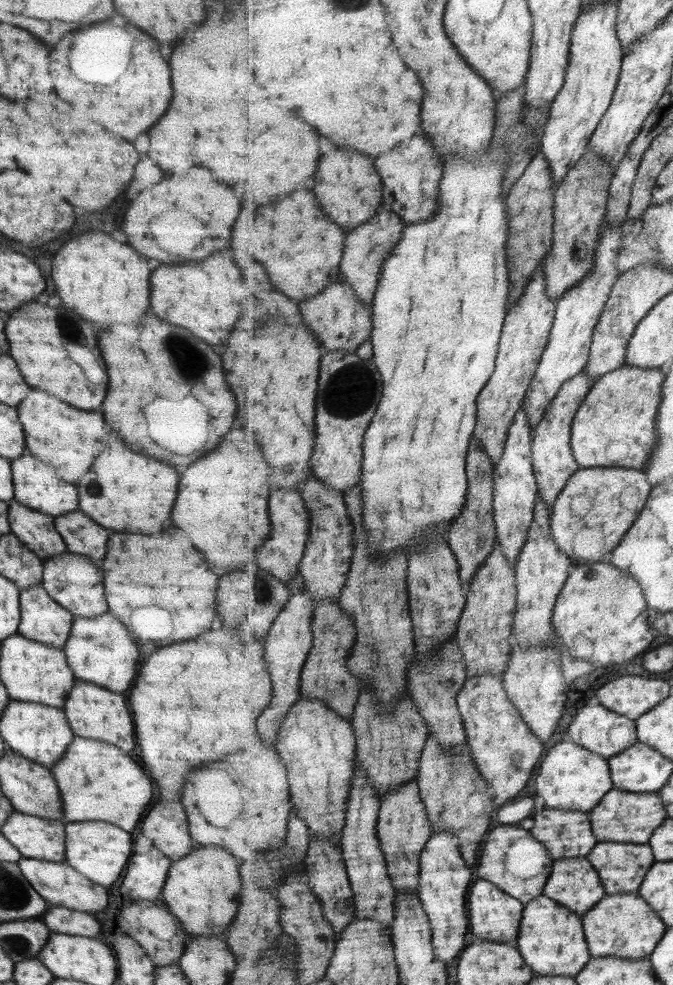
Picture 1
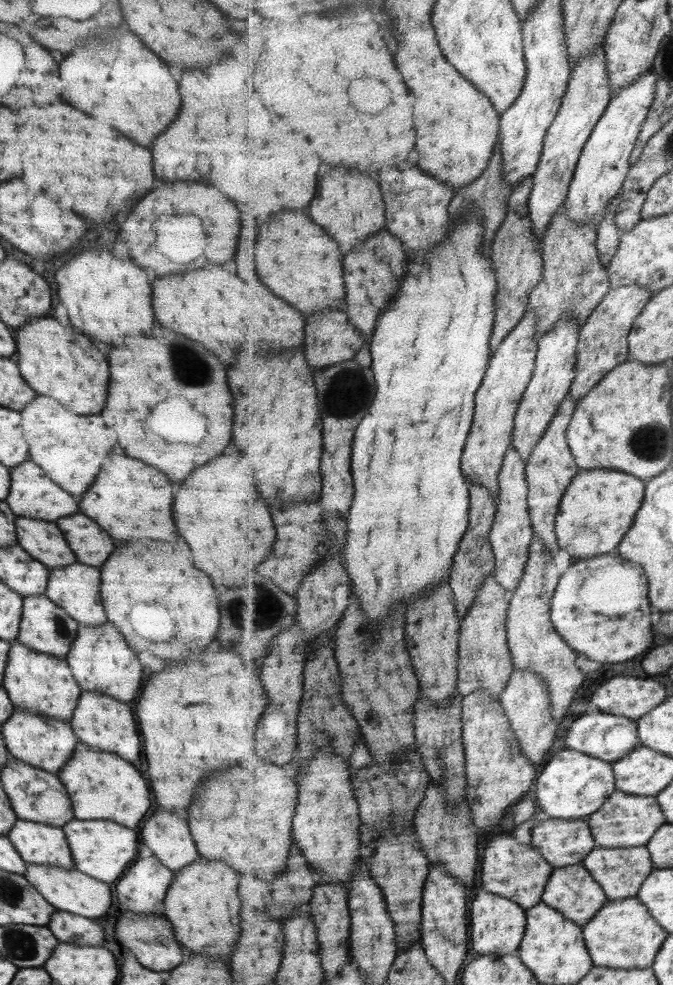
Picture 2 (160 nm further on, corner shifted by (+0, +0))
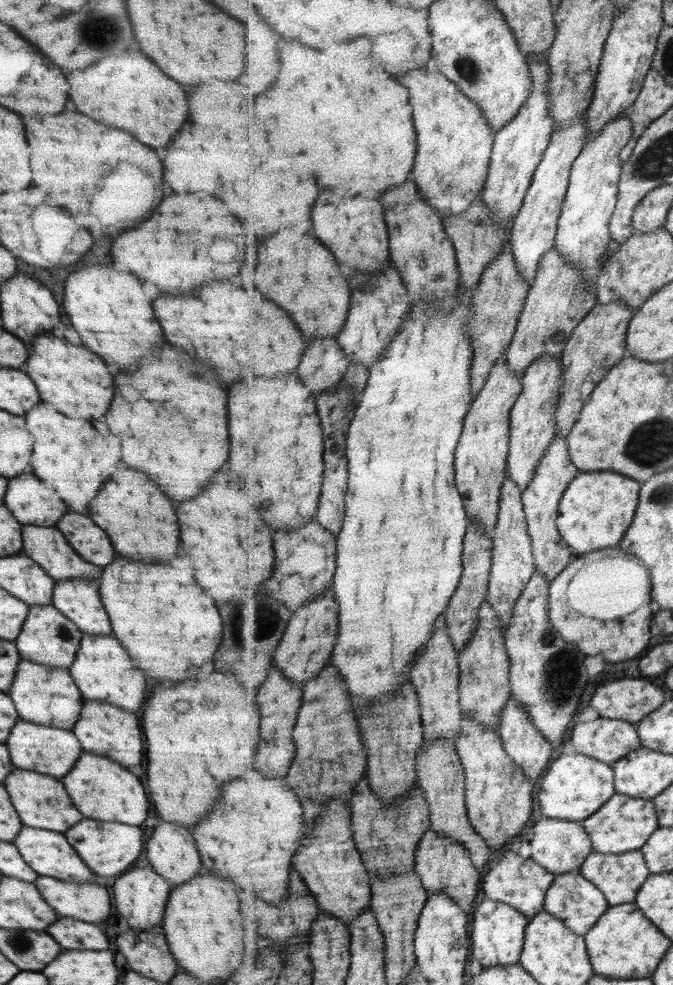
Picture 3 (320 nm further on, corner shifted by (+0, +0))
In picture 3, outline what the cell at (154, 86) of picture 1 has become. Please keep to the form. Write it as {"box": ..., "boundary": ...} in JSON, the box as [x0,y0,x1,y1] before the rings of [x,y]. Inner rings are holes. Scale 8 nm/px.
{"box":[65,52,187,148],"boundary":[[[121,52],[119,56],[103,58],[99,66],[93,64],[85,70],[65,74],[65,80],[69,84],[69,100],[77,112],[99,124],[125,130],[151,148],[165,148],[187,118],[187,98],[181,86],[163,76],[157,66],[139,52]]]}

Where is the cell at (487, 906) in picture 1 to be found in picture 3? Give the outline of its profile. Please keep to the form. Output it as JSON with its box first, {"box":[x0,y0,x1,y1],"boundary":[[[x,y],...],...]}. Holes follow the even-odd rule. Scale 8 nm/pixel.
{"box":[472,898,529,968],"boundary":[[[485,898],[472,914],[472,957],[477,959],[484,968],[518,964],[526,942],[526,928],[529,924],[529,919],[510,904]]]}

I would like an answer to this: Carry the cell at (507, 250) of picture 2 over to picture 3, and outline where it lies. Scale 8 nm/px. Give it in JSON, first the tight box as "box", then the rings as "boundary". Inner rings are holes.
{"box":[468,218,531,395],"boundary":[[[512,218],[506,226],[506,247],[487,267],[481,282],[473,292],[472,304],[474,305],[472,308],[474,308],[474,313],[468,322],[468,332],[474,338],[472,342],[474,348],[472,391],[476,395],[479,395],[482,388],[487,385],[491,370],[510,347],[530,291],[531,282],[528,282],[526,277],[519,272],[518,263],[515,260],[513,248],[511,248],[510,242],[512,240],[510,238],[512,237],[514,220],[515,218]]]}

